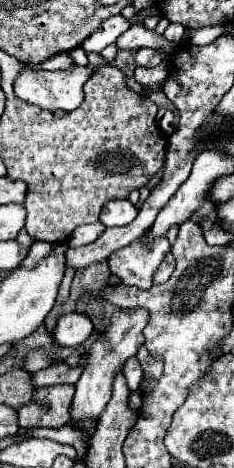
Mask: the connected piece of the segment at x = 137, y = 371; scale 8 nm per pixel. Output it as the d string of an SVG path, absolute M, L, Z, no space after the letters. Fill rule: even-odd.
M131 357L131 359L125 361L123 371L125 371L125 377L127 377L129 389L137 391L139 385L141 385L141 379L143 379L143 367L141 367L141 363L135 357Z

